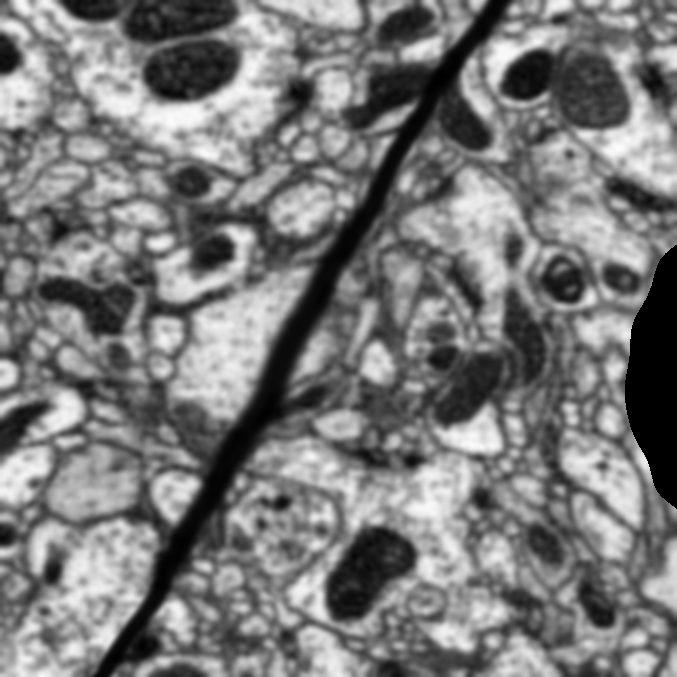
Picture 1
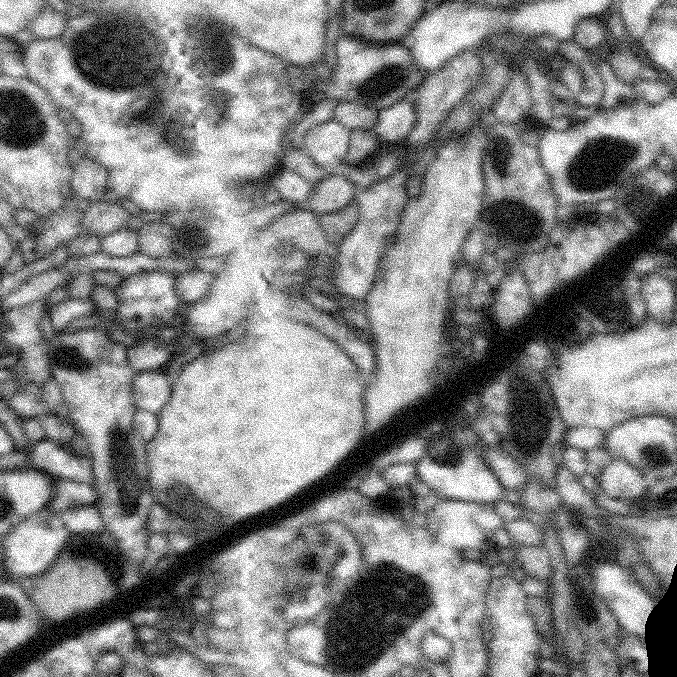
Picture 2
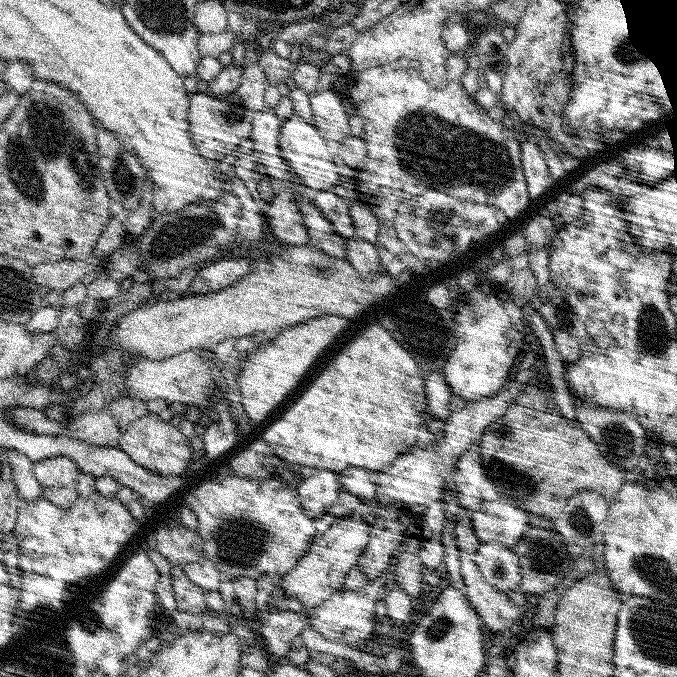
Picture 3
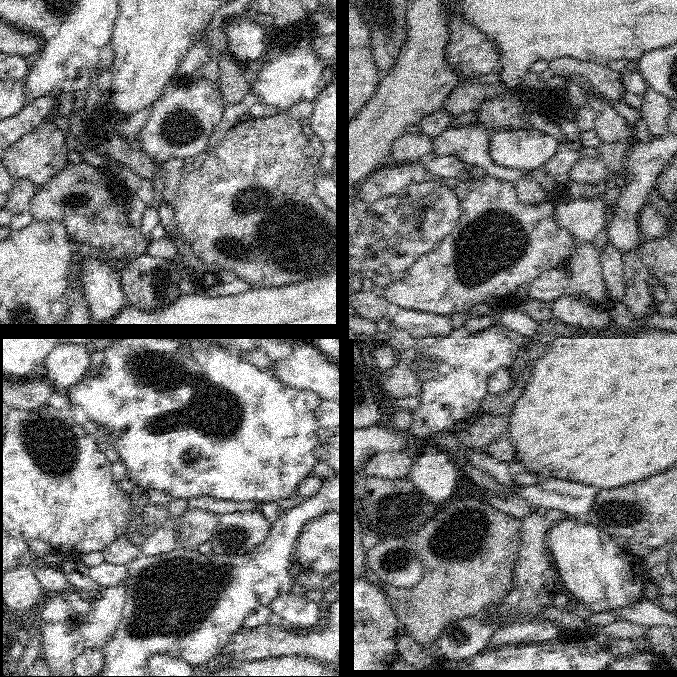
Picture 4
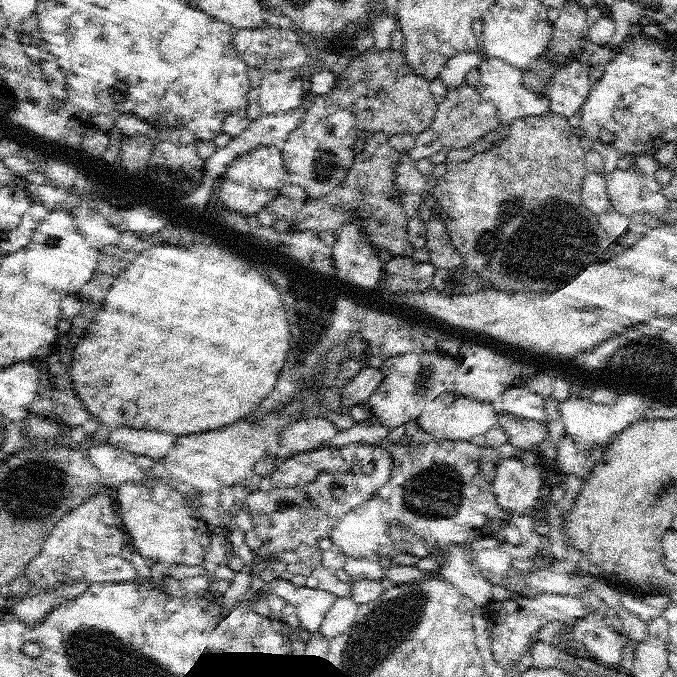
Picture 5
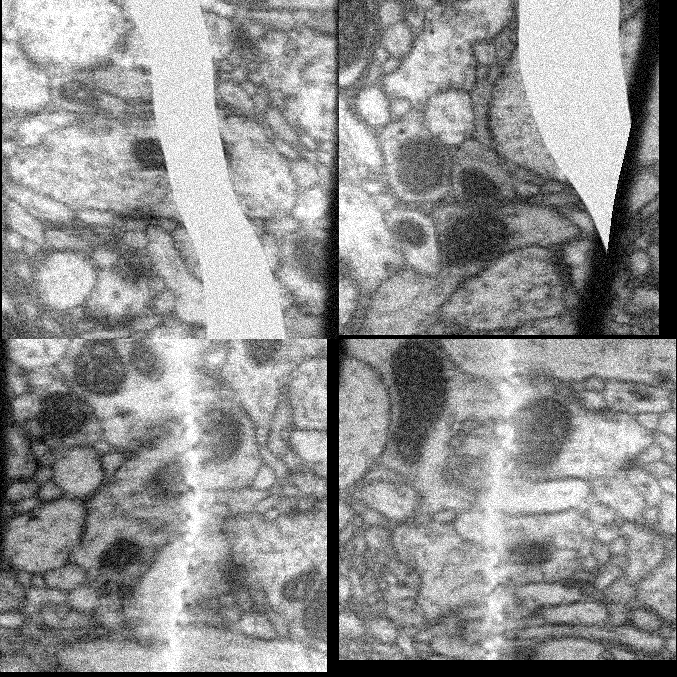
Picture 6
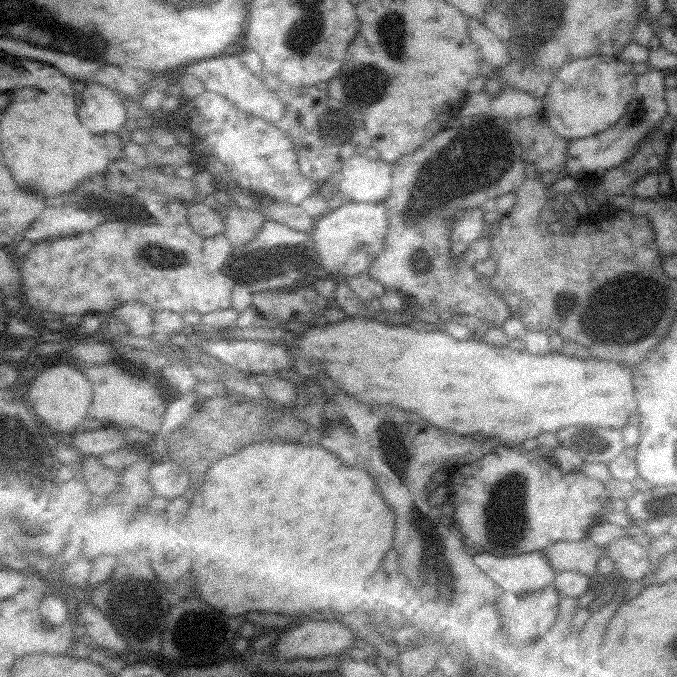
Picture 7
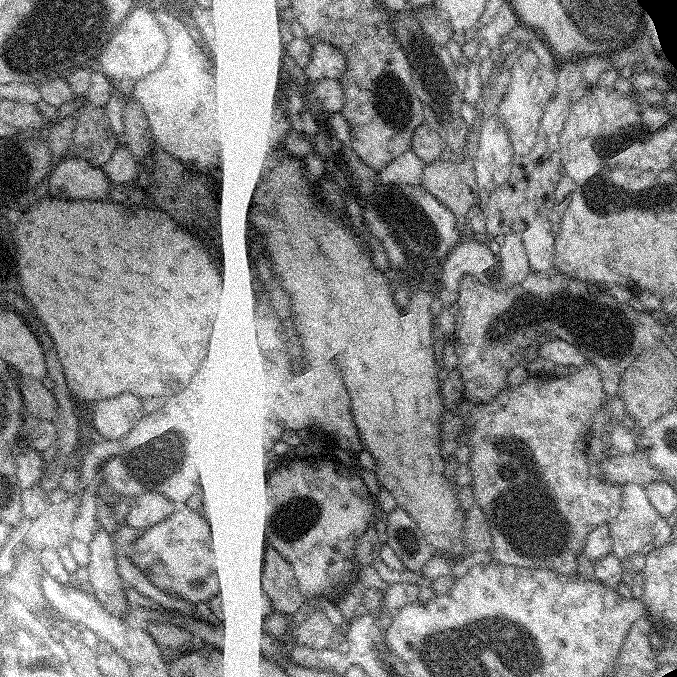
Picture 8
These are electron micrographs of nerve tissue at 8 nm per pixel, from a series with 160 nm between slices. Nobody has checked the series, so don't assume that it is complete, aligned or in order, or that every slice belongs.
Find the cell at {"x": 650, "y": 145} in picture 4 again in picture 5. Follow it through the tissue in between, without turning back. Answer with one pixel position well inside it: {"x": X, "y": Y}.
{"x": 590, "y": 424}

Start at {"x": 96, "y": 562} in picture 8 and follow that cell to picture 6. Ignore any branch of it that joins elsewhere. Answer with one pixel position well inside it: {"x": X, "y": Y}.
{"x": 586, "y": 613}

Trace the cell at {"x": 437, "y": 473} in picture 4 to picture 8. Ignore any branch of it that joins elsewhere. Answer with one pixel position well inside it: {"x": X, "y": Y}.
{"x": 72, "y": 179}

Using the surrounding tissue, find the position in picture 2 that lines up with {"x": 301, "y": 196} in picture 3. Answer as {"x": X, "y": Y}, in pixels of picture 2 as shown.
{"x": 412, "y": 454}

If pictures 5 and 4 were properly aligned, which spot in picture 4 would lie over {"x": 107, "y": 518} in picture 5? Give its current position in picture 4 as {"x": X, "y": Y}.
{"x": 536, "y": 581}

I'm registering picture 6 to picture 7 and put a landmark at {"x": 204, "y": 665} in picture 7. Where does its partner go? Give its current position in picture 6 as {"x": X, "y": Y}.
{"x": 482, "y": 227}

